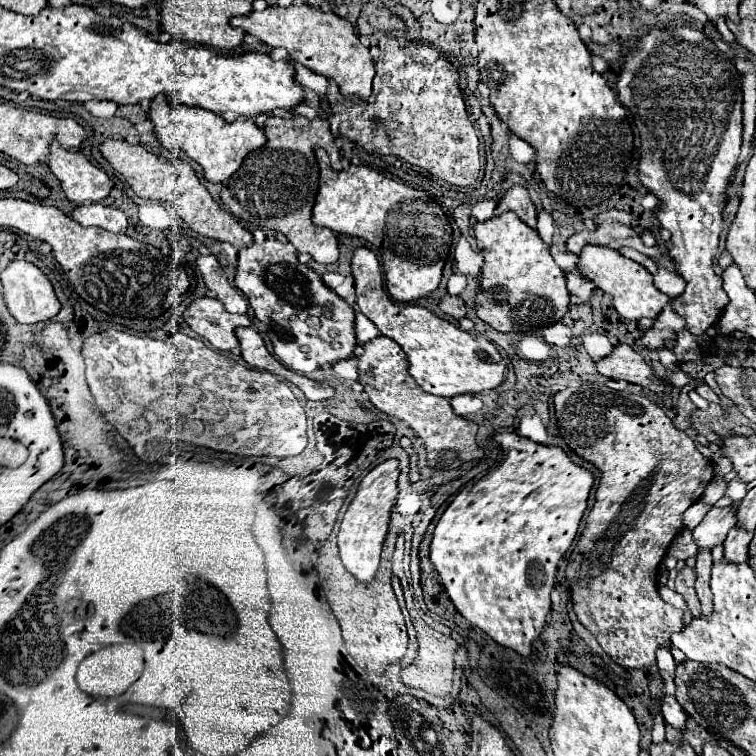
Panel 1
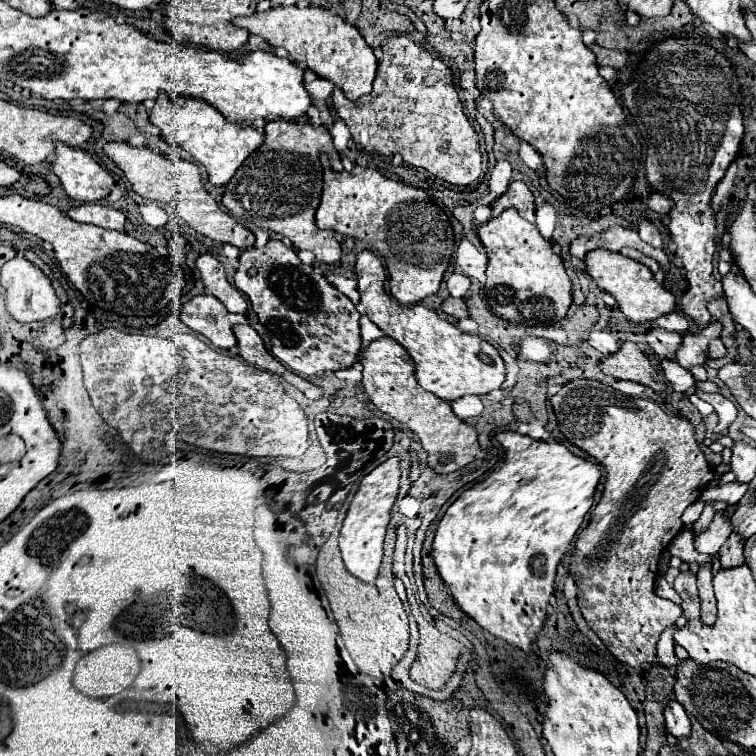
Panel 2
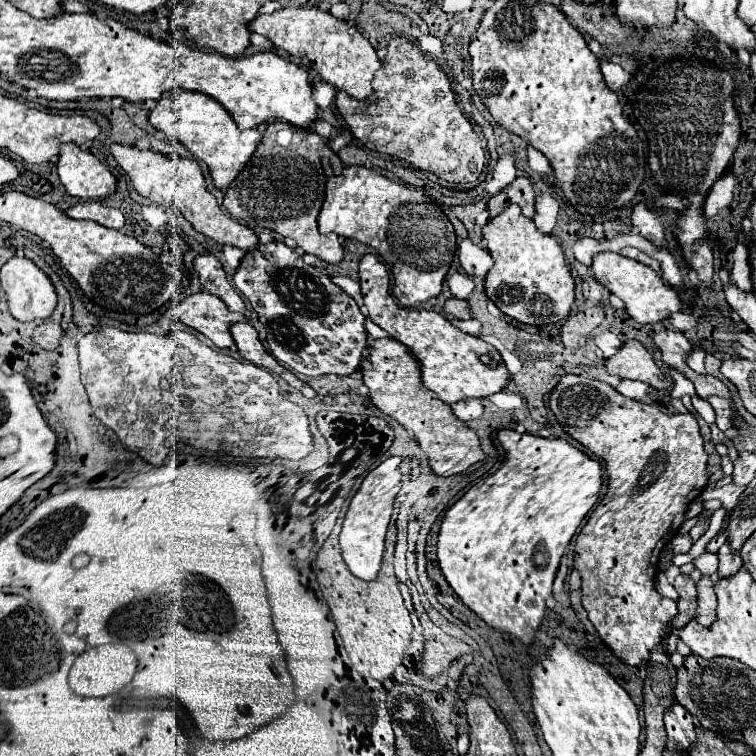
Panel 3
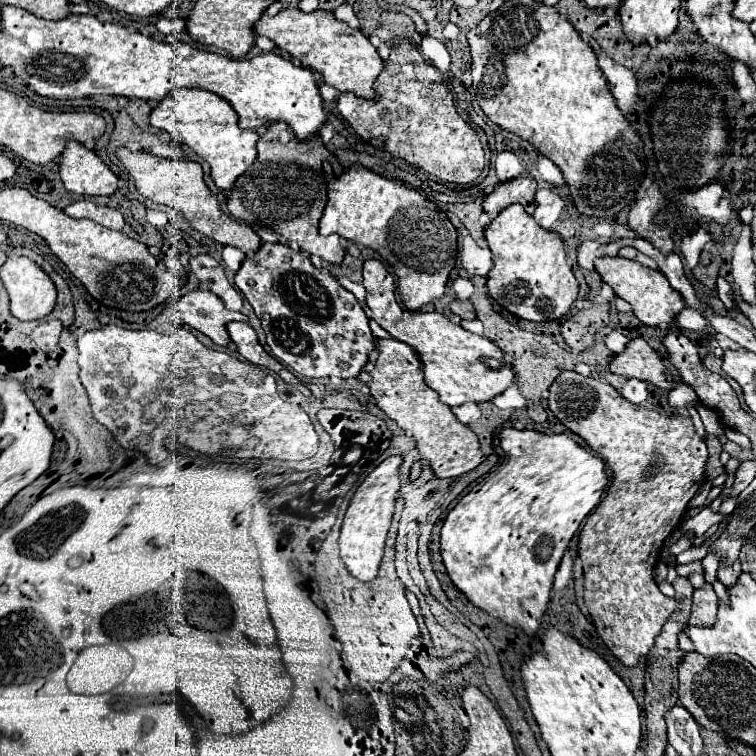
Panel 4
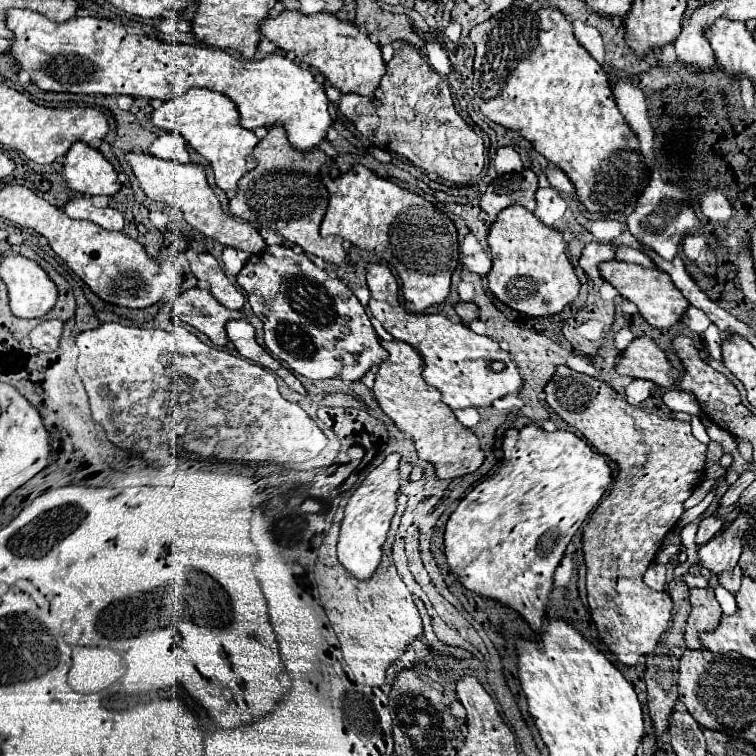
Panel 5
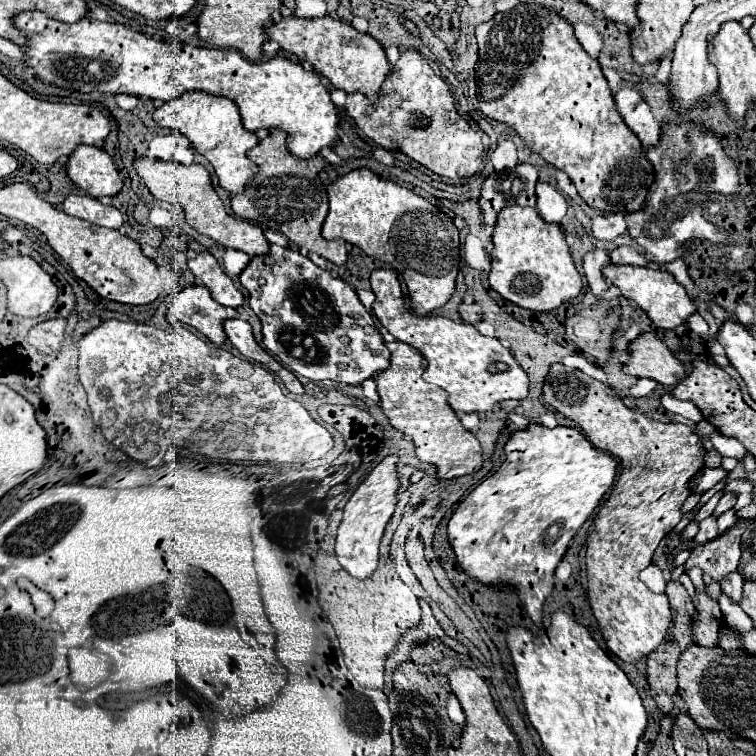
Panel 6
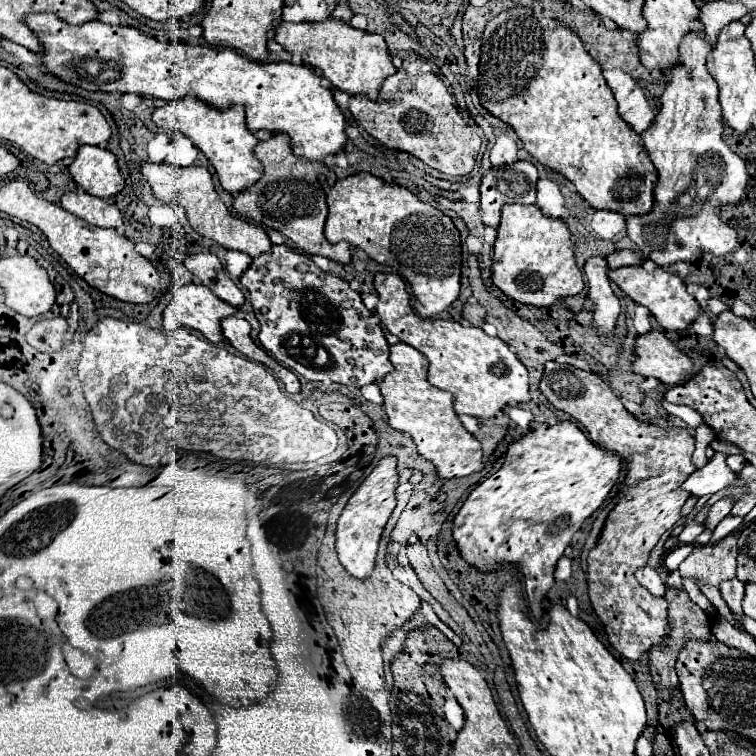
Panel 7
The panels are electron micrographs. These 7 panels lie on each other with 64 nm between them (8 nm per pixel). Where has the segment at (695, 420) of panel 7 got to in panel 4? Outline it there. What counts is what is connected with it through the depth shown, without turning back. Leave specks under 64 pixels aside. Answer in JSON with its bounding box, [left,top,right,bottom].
[668,384,698,408]

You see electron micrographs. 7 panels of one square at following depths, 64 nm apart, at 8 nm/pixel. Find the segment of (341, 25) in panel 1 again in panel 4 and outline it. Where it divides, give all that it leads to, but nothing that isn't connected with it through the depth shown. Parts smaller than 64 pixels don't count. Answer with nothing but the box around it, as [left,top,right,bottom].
[254,8,384,98]

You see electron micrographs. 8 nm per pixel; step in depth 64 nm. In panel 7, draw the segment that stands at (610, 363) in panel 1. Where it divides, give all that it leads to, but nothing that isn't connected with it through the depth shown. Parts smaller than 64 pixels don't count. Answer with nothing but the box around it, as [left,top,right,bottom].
[632,330,696,384]

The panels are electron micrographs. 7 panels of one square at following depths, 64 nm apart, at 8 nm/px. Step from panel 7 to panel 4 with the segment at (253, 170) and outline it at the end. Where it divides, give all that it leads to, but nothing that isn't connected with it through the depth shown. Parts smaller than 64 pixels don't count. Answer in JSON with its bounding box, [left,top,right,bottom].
[150,90,258,190]

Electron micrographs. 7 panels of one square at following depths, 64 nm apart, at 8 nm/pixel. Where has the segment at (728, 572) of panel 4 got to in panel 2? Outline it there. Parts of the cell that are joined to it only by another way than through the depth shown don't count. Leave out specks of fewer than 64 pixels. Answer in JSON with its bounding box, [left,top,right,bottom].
[718,534,744,570]

